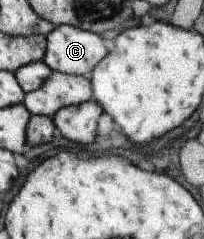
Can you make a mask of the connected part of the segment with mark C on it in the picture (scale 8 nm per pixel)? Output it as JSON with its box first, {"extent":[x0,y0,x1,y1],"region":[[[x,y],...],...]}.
{"extent":[42,24,106,76],"region":[[[60,24],[45,36],[47,50],[42,61],[51,69],[83,76],[106,57],[100,34],[70,24]]]}

